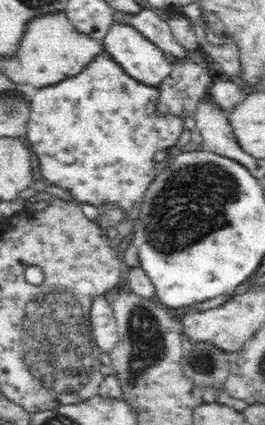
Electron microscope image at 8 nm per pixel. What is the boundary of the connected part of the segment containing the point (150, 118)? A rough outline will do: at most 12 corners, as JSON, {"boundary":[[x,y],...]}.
{"boundary":[[106,49],[31,90],[45,181],[135,220],[179,114]]}

